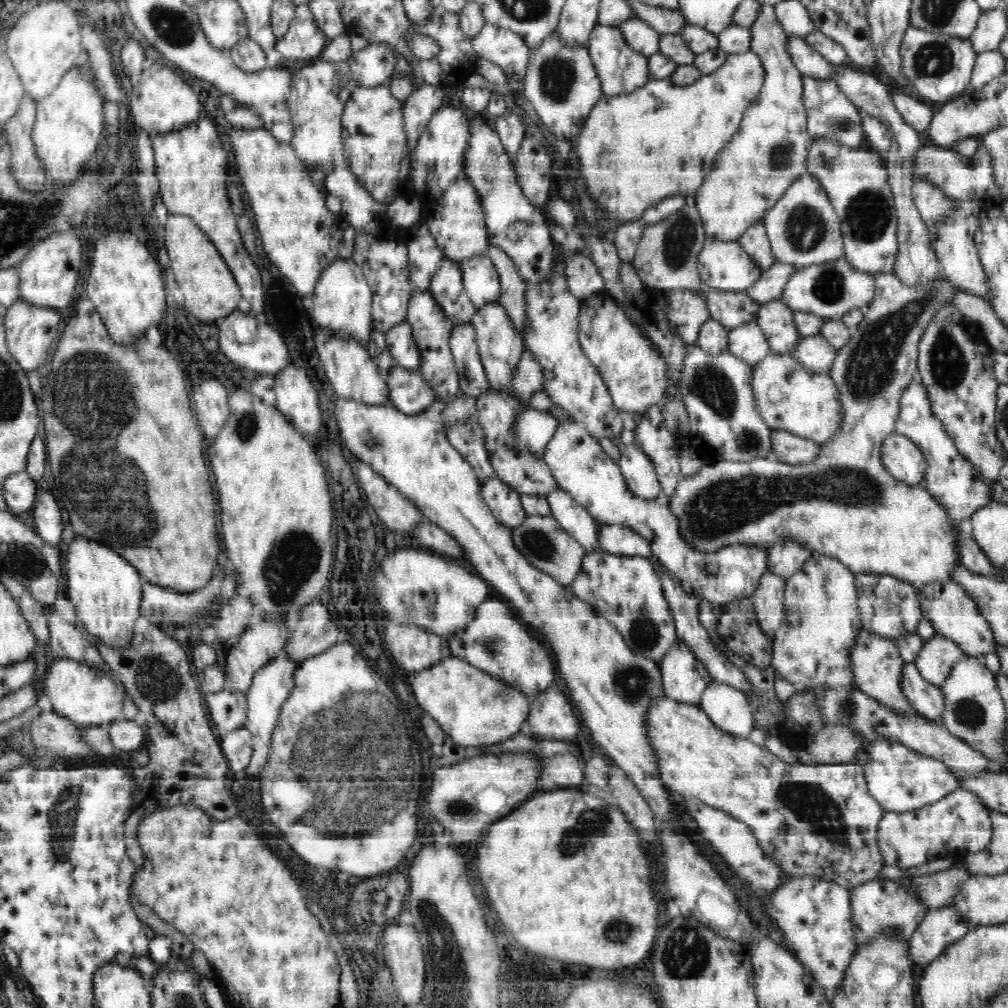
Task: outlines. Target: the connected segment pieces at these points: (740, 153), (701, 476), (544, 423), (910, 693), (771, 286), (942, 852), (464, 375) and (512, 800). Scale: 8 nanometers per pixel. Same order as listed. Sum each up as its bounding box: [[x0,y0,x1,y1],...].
[[695,3,812,241],[669,271,961,584],[513,407,558,458],[900,663,943,721],[745,261,796,306],[877,787,996,868],[449,321,490,397],[428,751,541,844]]

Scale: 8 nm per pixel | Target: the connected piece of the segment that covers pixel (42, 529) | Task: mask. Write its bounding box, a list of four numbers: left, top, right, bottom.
[32,492,64,546]

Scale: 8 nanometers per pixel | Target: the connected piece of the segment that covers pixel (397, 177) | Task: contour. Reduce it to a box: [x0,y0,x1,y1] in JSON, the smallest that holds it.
[342,86,408,205]

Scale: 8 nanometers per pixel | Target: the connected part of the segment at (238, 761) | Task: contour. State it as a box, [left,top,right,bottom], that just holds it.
[220,726,252,778]

